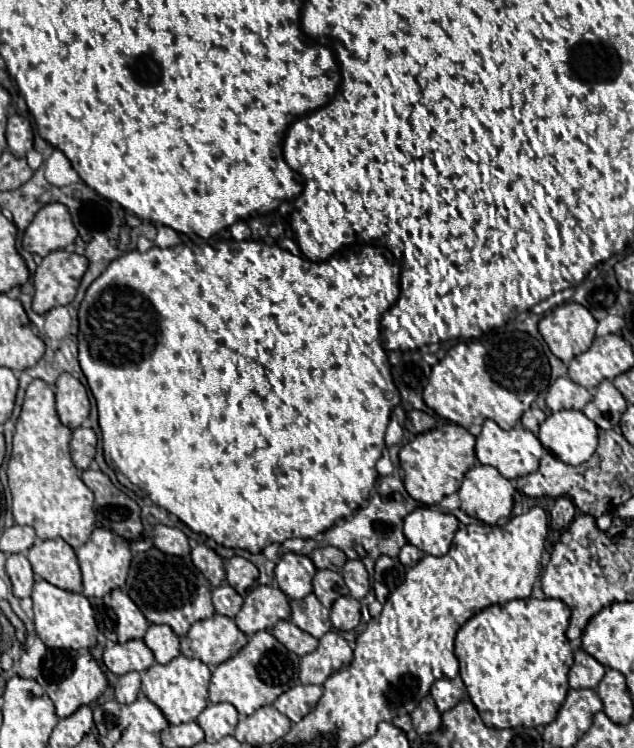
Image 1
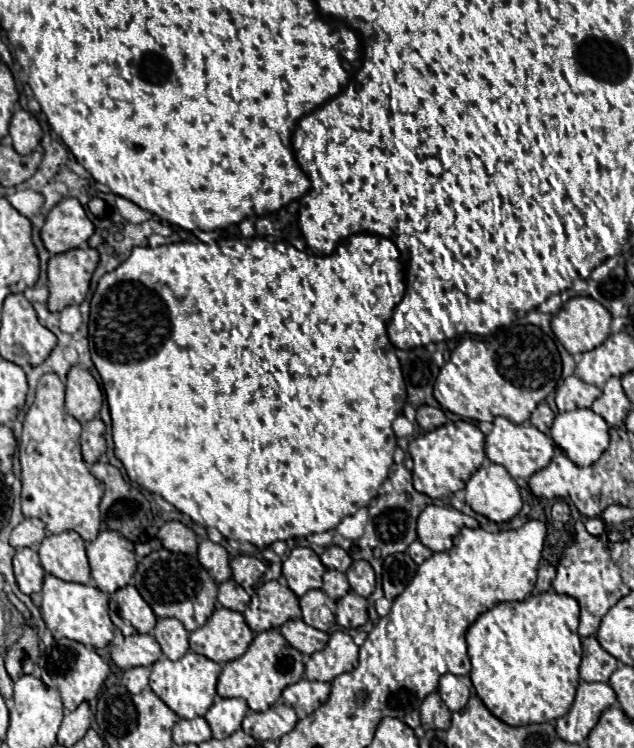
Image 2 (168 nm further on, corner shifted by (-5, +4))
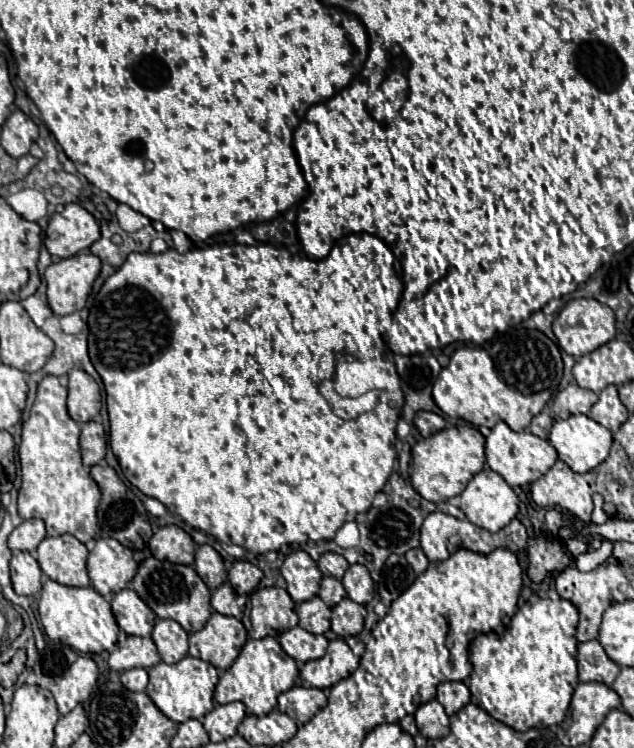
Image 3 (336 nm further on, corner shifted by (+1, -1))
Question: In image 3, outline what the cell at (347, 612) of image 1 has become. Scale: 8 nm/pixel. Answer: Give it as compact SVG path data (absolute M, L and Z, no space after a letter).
M344 598L340 604L336 604L332 608L332 632L342 638L356 636L364 626L364 616L360 610L362 606L350 598Z

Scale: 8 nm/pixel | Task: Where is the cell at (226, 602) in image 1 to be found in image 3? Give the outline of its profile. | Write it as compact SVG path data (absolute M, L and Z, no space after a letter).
M226 582L220 588L214 590L212 594L212 608L220 614L226 616L234 616L234 618L242 618L244 612L244 596L236 594L236 590Z

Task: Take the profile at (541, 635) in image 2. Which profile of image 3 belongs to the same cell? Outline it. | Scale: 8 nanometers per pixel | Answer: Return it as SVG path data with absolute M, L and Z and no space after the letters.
M538 600L528 601L517 610L511 618L510 624L504 632L488 632L478 634L470 642L470 694L476 704L486 710L492 718L504 722L506 726L526 732L530 728L548 728L560 724L566 716L570 706L570 698L574 688L578 686L578 672L576 672L576 624L578 624L578 610L568 600Z

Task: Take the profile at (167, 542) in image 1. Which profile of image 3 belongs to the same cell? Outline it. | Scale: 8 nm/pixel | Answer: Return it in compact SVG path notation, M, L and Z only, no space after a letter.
M170 524L160 528L148 542L148 548L154 558L168 560L174 564L194 564L194 540L178 526Z

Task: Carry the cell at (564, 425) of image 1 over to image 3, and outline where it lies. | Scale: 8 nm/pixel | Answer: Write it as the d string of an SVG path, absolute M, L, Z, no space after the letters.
M578 414L566 420L554 420L548 442L556 448L558 458L562 458L562 462L566 462L574 472L588 472L608 458L612 446L612 432L602 424L594 422L592 418Z

